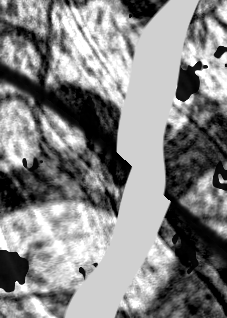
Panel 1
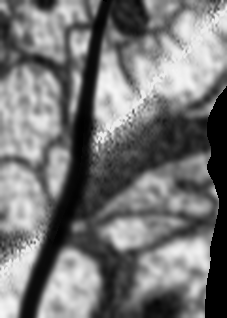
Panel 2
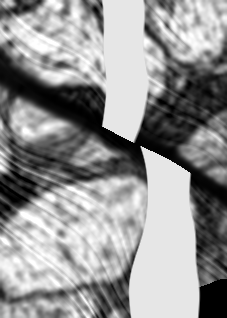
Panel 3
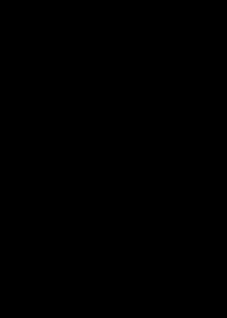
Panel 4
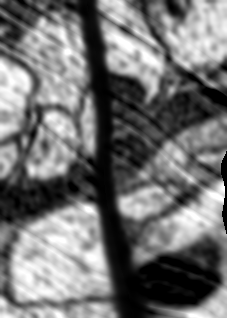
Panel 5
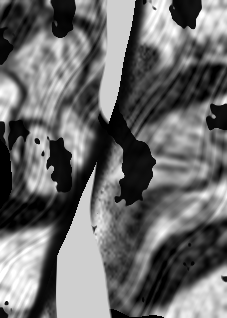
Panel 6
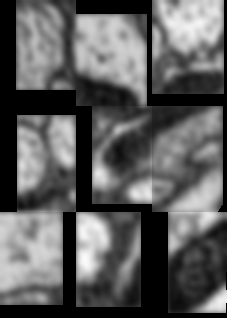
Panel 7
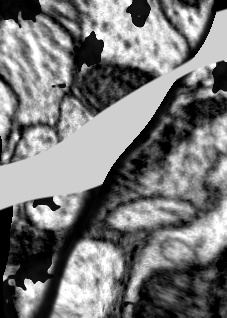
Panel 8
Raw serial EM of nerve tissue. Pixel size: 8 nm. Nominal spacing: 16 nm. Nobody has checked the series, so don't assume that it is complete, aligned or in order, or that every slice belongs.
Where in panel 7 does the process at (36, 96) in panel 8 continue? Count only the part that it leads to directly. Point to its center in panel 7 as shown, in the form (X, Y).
(30, 41)

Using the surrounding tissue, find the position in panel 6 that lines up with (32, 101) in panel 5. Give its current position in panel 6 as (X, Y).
(17, 114)

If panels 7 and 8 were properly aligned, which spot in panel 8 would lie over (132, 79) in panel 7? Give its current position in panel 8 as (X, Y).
(159, 63)

